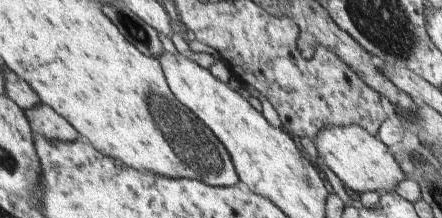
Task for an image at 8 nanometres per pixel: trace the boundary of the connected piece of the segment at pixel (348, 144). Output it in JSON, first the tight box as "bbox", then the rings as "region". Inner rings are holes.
{"bbox":[314,125,407,195],"region":[[[337,125],[322,129],[314,141],[318,156],[355,194],[371,191],[382,195],[393,192],[407,178],[389,147],[362,126]]]}

